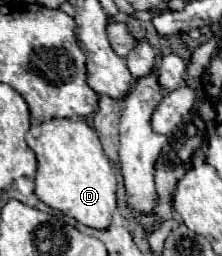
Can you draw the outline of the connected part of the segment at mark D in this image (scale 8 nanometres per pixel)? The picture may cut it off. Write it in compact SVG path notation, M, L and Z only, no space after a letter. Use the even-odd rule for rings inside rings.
M52 118L32 126L26 134L26 144L34 150L38 160L36 196L44 204L90 228L102 230L110 224L110 216L116 208L116 172L92 126L84 120Z

